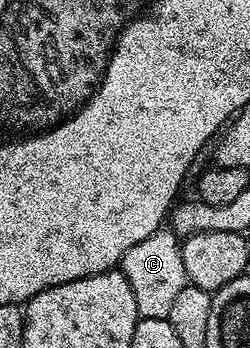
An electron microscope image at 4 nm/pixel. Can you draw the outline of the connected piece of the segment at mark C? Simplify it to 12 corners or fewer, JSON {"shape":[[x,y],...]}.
{"shape":[[162,228],[121,257],[141,318],[168,318],[189,281]]}

